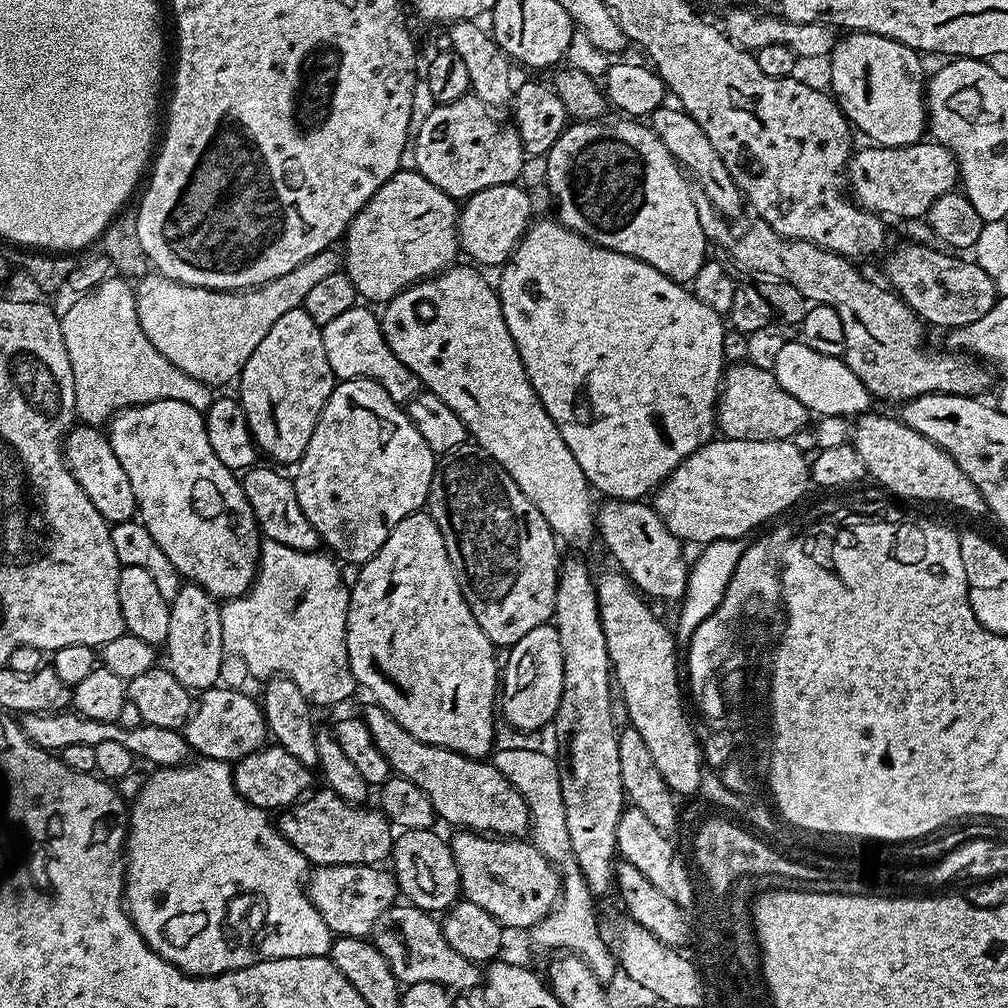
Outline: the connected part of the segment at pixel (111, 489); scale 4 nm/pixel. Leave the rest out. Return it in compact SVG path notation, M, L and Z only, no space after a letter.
M73 427L64 438L63 450L64 460L74 474L78 486L86 490L86 498L94 502L94 506L109 525L126 522L137 515L134 486L130 486L130 478L126 478L126 470L122 470L122 462L118 462L114 446L110 446L107 435L99 427Z

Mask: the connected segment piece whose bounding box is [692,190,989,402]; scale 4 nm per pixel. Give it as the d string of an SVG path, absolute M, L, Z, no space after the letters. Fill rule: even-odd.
M702 190L693 191L692 197L702 234L706 234L709 245L726 250L733 265L736 263L738 267L745 268L748 274L773 276L790 282L790 286L794 286L794 290L802 290L812 304L825 304L838 310L842 331L846 334L846 350L842 359L877 401L907 402L915 396L931 392L976 396L987 386L989 369L979 359L956 350L949 351L949 356L943 356L940 352L924 348L924 321L891 287L867 280L852 265L855 263L849 257L839 256L809 240L787 240L762 219L757 219L756 224L746 225L739 232L732 225L735 223L719 212Z

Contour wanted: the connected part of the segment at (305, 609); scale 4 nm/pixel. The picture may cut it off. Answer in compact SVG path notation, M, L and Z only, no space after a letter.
M265 539L252 587L243 596L220 604L225 653L237 656L260 682L274 676L290 678L312 706L340 704L358 692L346 650L350 588L344 585L341 565L322 553L294 550Z

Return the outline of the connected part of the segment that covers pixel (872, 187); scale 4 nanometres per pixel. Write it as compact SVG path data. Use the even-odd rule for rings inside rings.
M919 142L893 148L868 147L870 148L864 148L861 152L860 149L853 151L846 169L846 184L852 199L869 212L877 213L884 218L888 215L901 216L904 220L912 220L915 216L924 218L938 198L957 187L960 168L946 146L935 142Z

